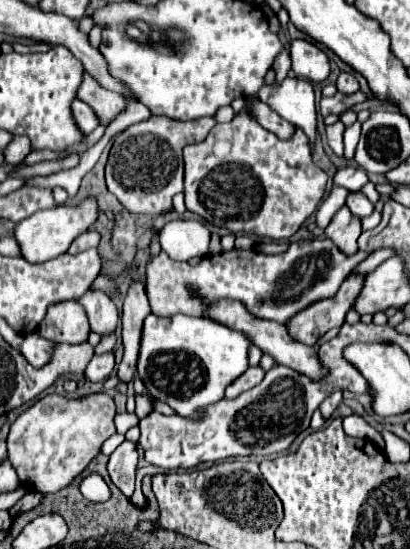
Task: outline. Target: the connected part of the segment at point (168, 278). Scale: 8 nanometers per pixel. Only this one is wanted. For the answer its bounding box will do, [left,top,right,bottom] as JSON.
[147,236,367,324]

